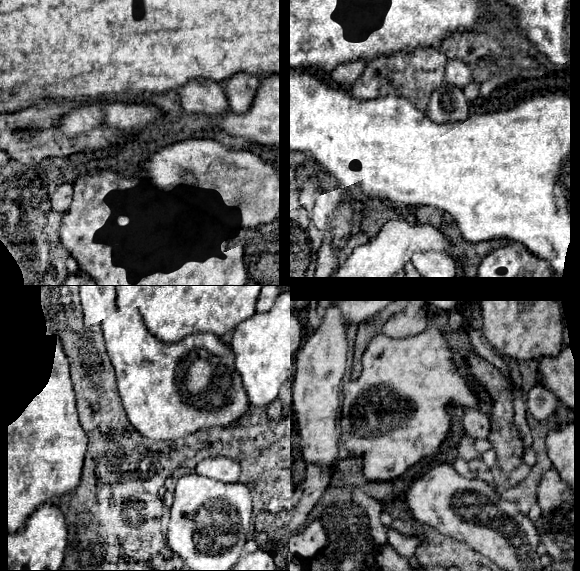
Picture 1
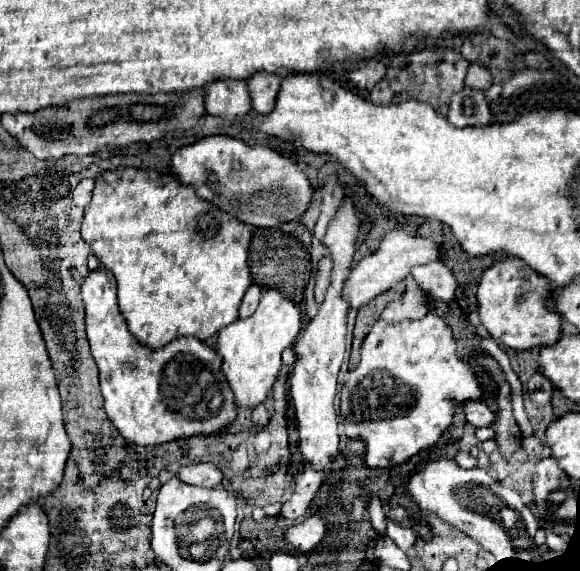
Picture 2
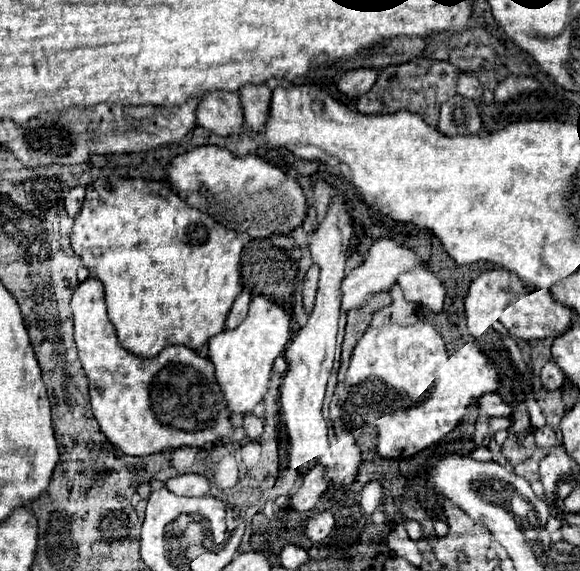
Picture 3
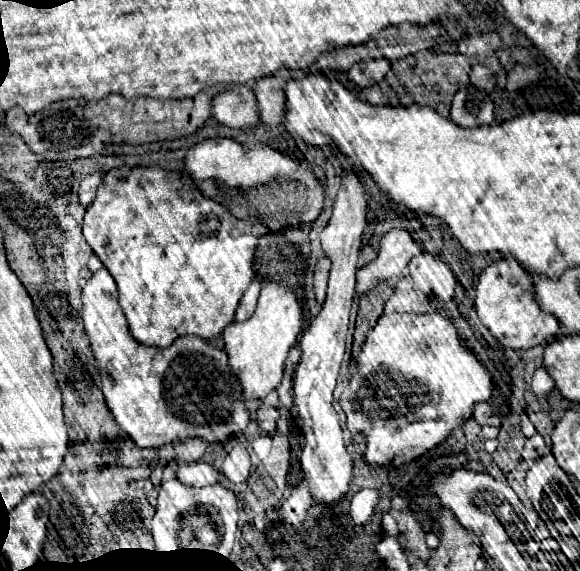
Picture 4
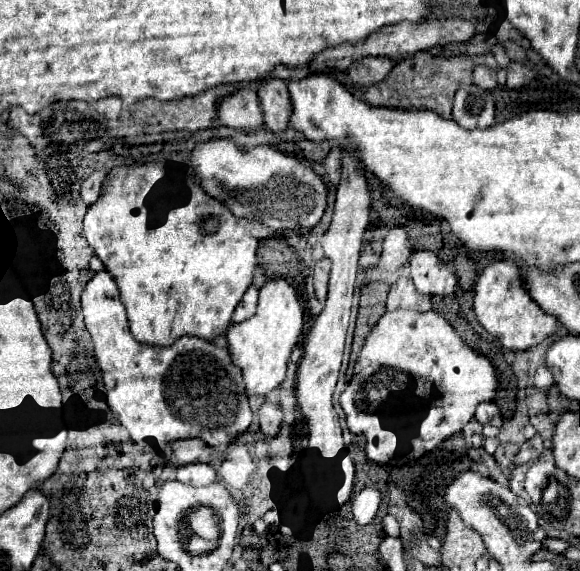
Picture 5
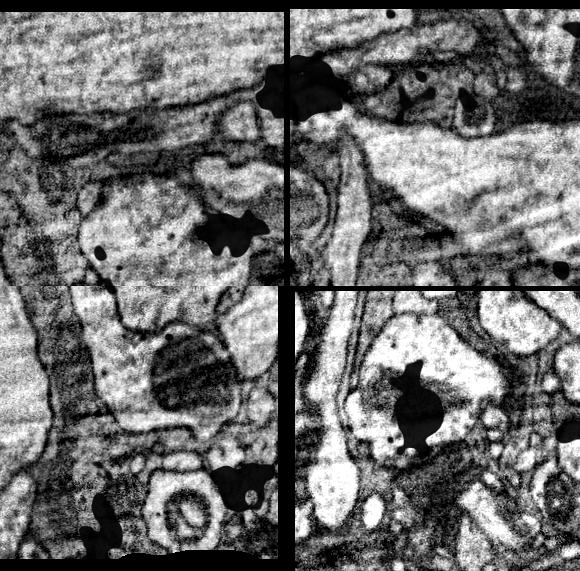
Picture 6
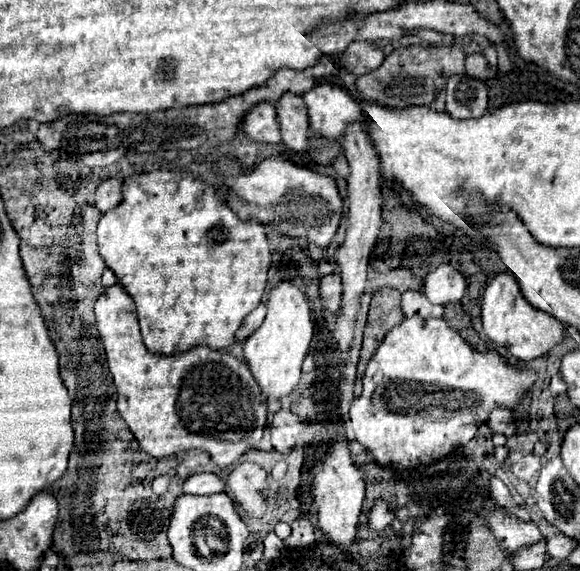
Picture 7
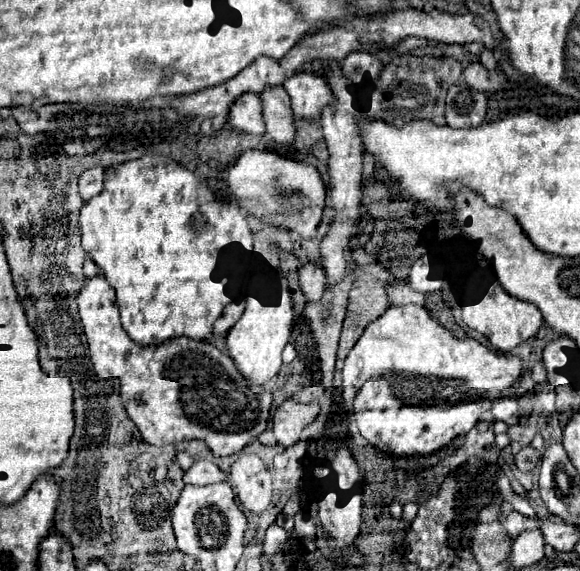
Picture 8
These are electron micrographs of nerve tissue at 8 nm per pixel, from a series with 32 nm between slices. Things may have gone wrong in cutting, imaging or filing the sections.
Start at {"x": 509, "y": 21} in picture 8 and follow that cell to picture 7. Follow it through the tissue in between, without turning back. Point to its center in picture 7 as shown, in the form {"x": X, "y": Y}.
{"x": 568, "y": 15}

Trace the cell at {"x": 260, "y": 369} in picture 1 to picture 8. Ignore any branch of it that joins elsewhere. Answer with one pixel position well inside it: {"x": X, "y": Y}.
{"x": 255, "y": 343}

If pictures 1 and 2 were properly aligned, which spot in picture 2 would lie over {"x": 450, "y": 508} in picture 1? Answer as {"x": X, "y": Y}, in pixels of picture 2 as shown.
{"x": 448, "y": 498}

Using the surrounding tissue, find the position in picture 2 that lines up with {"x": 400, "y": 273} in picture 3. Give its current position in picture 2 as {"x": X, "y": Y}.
{"x": 411, "y": 263}

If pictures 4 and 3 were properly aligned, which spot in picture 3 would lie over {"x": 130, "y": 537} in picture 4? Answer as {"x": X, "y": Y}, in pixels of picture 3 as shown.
{"x": 119, "y": 547}

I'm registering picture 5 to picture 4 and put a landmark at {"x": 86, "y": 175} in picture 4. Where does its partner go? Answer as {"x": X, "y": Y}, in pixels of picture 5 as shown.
{"x": 86, "y": 175}

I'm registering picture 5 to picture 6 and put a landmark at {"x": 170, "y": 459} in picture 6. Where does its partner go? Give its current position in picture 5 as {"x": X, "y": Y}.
{"x": 183, "y": 472}

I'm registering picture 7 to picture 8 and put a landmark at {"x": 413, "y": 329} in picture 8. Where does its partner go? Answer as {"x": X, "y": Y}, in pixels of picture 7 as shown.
{"x": 433, "y": 339}

